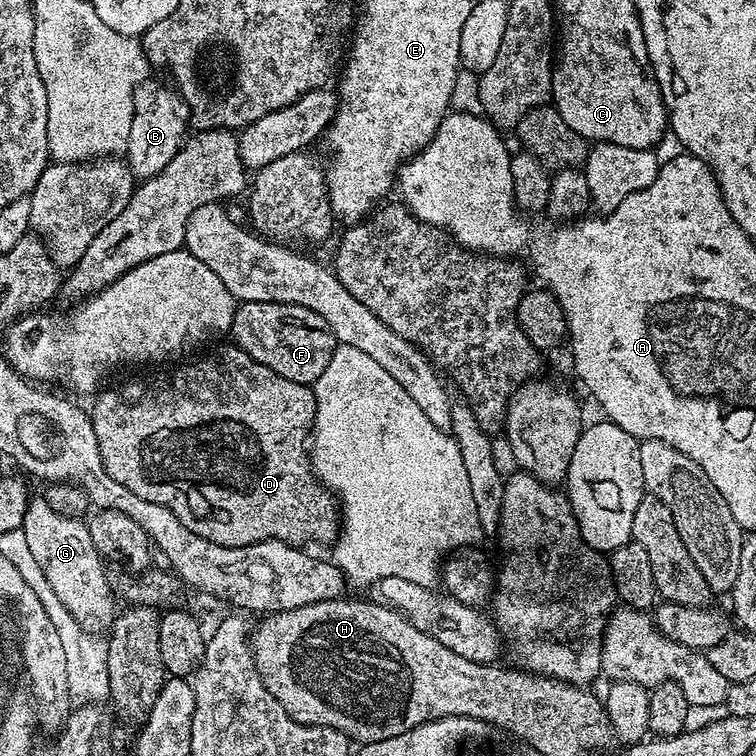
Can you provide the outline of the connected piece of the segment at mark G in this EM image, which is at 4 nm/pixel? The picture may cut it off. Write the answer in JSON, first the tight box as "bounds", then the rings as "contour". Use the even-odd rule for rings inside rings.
{"bounds":[23,498,118,634],"contour":[[[32,498],[24,515],[23,530],[35,561],[41,563],[62,606],[89,632],[100,634],[103,628],[104,631],[111,629],[118,615],[118,597],[112,591],[109,569],[90,539],[87,523],[83,519],[63,517],[52,510],[44,498]]]}

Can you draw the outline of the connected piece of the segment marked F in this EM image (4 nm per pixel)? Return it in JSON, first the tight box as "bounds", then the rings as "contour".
{"bounds":[231,302,338,386],"contour":[[[243,302],[237,307],[234,318],[232,319],[231,339],[234,338],[235,347],[246,350],[246,354],[250,354],[250,358],[254,358],[254,362],[258,362],[262,366],[266,366],[270,370],[274,370],[274,374],[282,374],[282,378],[290,378],[290,382],[298,382],[309,386],[315,385],[318,378],[322,378],[322,370],[326,370],[326,366],[330,366],[330,358],[334,354],[334,350],[338,346],[334,334],[330,330],[330,326],[326,326],[326,318],[322,318],[318,314],[314,314],[314,310],[306,310],[306,306],[294,306],[293,304],[279,304],[278,302]]]}

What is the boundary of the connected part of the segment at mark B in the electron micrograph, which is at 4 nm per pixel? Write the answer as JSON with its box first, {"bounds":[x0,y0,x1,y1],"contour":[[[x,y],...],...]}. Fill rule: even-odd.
{"bounds":[124,78,191,181],"contour":[[[155,78],[143,80],[135,87],[136,114],[131,120],[124,160],[137,181],[149,180],[163,170],[184,143],[190,126],[191,112],[187,102],[173,87],[162,86]]]}

